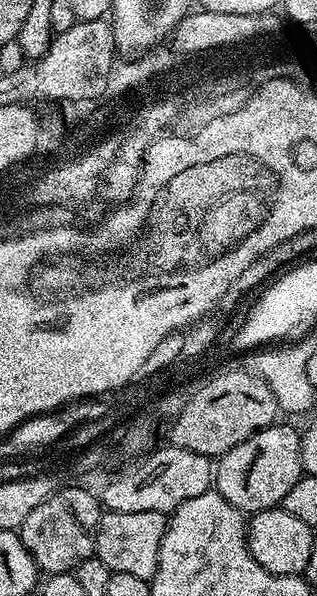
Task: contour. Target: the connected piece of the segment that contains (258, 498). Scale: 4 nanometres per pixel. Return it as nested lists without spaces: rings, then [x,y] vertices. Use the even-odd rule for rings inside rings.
[[[274,422],[270,428],[251,434],[239,446],[226,452],[215,464],[215,490],[240,512],[252,514],[280,505],[287,490],[299,482],[301,470],[301,432],[289,424]]]

